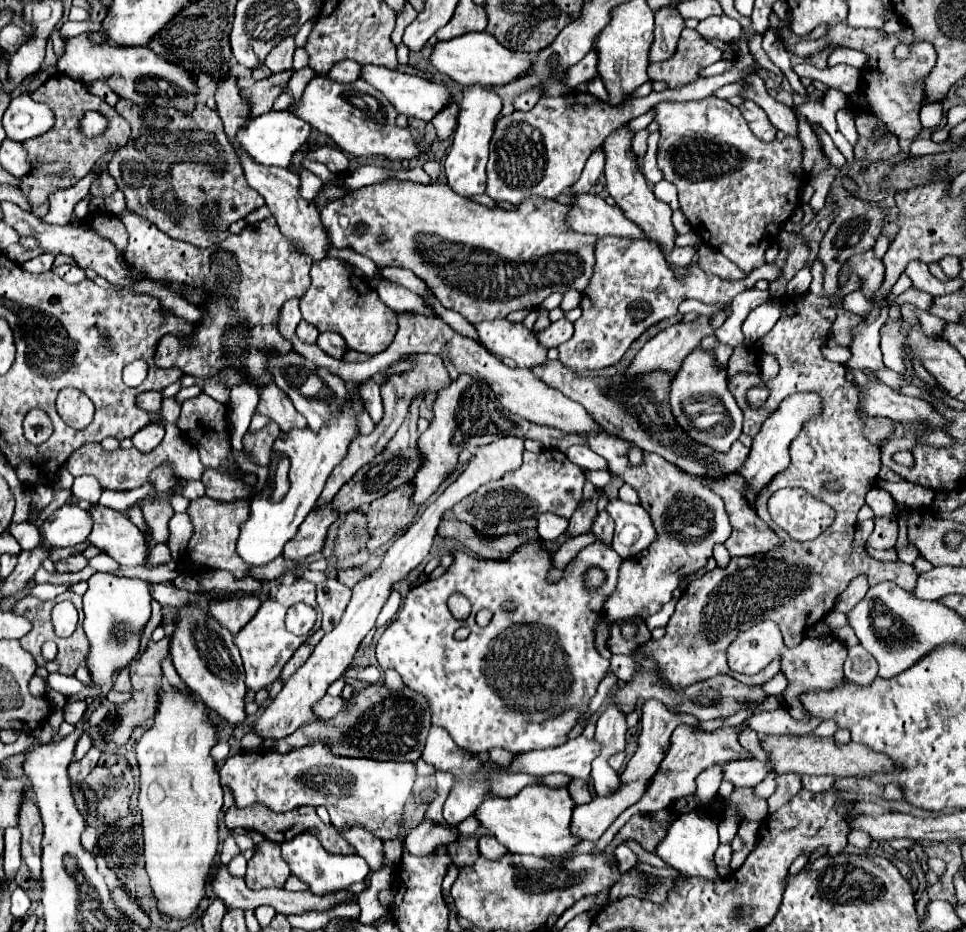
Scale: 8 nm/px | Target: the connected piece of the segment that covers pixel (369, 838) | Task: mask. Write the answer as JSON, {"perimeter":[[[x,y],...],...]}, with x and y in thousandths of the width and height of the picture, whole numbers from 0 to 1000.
{"perimeter":[[[366,886],[366,891],[352,891],[354,899],[362,901],[362,906],[369,908],[369,914],[381,925],[383,933],[391,933],[398,929],[398,914],[395,914],[395,901],[387,899],[381,891],[375,891]]]}

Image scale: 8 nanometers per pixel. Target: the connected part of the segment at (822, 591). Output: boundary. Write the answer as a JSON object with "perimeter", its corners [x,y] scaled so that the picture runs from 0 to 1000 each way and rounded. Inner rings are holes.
{"perimeter":[[[830,315],[826,324],[812,326],[810,339],[803,345],[803,350],[787,365],[785,380],[799,380],[803,382],[807,391],[807,399],[803,406],[795,408],[793,414],[797,416],[795,431],[785,438],[776,440],[772,436],[772,418],[781,414],[783,410],[791,410],[787,401],[776,399],[764,399],[754,408],[754,418],[760,423],[764,436],[770,444],[770,459],[768,464],[776,470],[785,466],[791,451],[805,440],[807,431],[816,427],[822,421],[845,421],[851,427],[851,440],[847,446],[836,451],[830,459],[830,464],[820,472],[818,476],[818,489],[820,496],[810,508],[804,509],[789,530],[785,530],[783,539],[783,552],[793,560],[801,562],[795,552],[795,534],[814,521],[826,521],[836,526],[843,534],[863,543],[865,558],[863,562],[849,573],[841,582],[832,584],[814,584],[810,590],[805,590],[805,597],[789,597],[787,601],[778,599],[764,599],[758,601],[754,609],[745,612],[739,609],[737,614],[731,614],[725,622],[716,622],[700,648],[700,657],[696,659],[689,680],[683,687],[673,687],[669,693],[665,693],[654,704],[634,704],[631,717],[627,723],[636,723],[640,730],[654,729],[660,721],[660,710],[667,702],[673,704],[681,717],[683,723],[694,736],[700,740],[706,740],[718,732],[731,730],[735,725],[743,723],[756,723],[762,730],[770,734],[791,734],[797,727],[801,727],[807,721],[808,710],[801,707],[790,719],[781,725],[758,721],[752,712],[752,695],[762,685],[766,676],[776,674],[778,670],[797,663],[807,672],[807,678],[812,682],[812,691],[824,693],[830,689],[830,682],[834,678],[834,672],[841,667],[849,667],[861,650],[865,648],[867,639],[878,631],[878,627],[894,616],[899,620],[901,629],[907,629],[911,624],[925,624],[936,633],[946,631],[946,624],[950,620],[946,607],[936,605],[932,601],[915,603],[905,601],[896,594],[896,590],[884,590],[882,577],[886,569],[886,552],[894,543],[894,532],[901,524],[907,519],[907,511],[911,506],[911,481],[901,476],[894,468],[894,453],[884,444],[884,431],[888,431],[886,414],[884,410],[876,408],[876,395],[872,391],[861,391],[853,386],[849,371],[857,365],[859,345],[853,343],[847,335],[849,328],[859,328],[857,322],[843,318],[843,315]],[[855,515],[865,515],[874,521],[874,528],[861,530],[851,524]]]}

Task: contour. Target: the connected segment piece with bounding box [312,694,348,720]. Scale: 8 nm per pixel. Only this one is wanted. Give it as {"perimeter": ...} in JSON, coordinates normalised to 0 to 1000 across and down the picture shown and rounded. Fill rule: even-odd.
{"perimeter":[[[335,747],[333,751],[329,751],[327,755],[325,755],[325,766],[329,766],[329,770],[335,770],[335,773],[340,773],[340,770],[344,770],[346,766],[350,766],[352,762],[356,762],[358,760],[358,755],[360,755],[360,751],[354,751],[354,749],[344,749],[344,747]]]}

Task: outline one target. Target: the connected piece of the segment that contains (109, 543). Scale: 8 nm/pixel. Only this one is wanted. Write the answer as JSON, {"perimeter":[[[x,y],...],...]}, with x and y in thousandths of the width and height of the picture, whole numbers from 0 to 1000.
{"perimeter":[[[99,541],[91,547],[97,556],[97,569],[91,582],[101,586],[126,607],[151,607],[153,582],[149,573],[126,552]]]}

